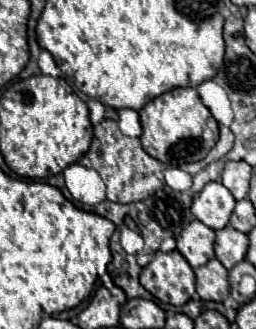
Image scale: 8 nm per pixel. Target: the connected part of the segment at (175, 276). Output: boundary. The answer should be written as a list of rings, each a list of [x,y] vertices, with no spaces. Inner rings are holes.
[[[157,251],[153,261],[147,267],[143,267],[143,271],[141,271],[141,285],[151,295],[155,295],[159,301],[171,303],[171,305],[185,305],[195,295],[195,275],[193,275],[193,269],[189,267],[187,259],[179,251],[171,251],[171,253]]]

